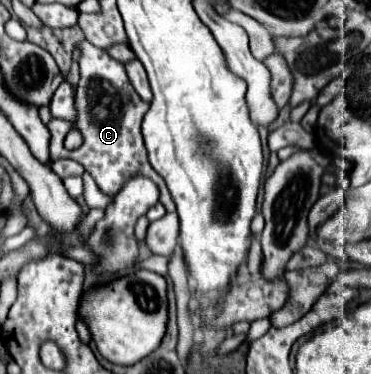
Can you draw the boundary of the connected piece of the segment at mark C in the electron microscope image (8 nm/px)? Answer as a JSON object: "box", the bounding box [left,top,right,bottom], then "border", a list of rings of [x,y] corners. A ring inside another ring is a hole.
{"box":[47,41,175,211],"border":[[[83,41],[79,49],[81,49],[81,59],[79,59],[81,79],[75,89],[77,117],[73,123],[63,119],[53,119],[47,123],[47,129],[51,135],[51,143],[49,143],[51,161],[67,157],[81,163],[85,171],[95,179],[99,189],[107,195],[117,195],[131,177],[137,177],[137,175],[149,177],[151,181],[157,183],[161,191],[161,203],[165,205],[165,209],[175,211],[175,203],[169,195],[169,189],[163,177],[157,175],[157,171],[147,161],[147,149],[141,135],[141,121],[145,111],[149,109],[149,103],[139,99],[139,95],[131,87],[129,77],[123,69],[123,63],[115,61],[107,51],[91,45],[89,41]],[[71,129],[77,129],[83,137],[81,147],[73,151],[65,149],[63,145]]]}

